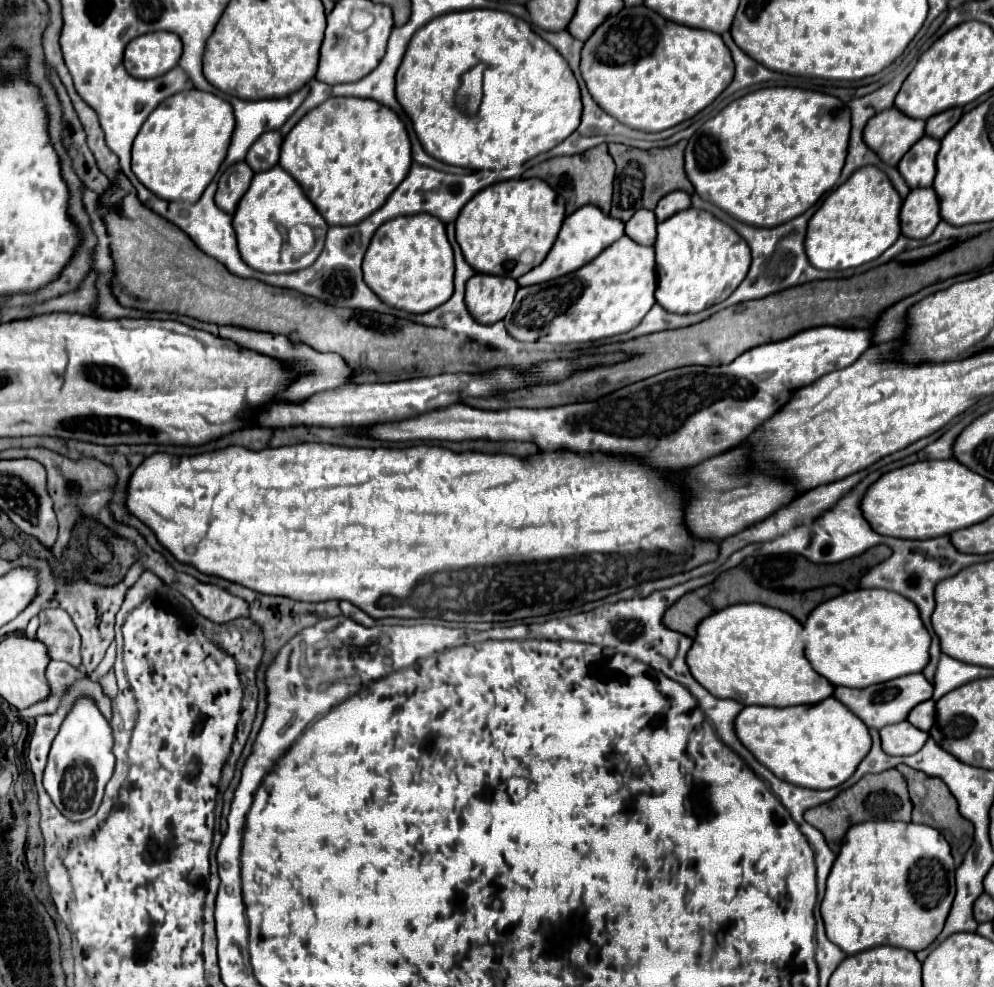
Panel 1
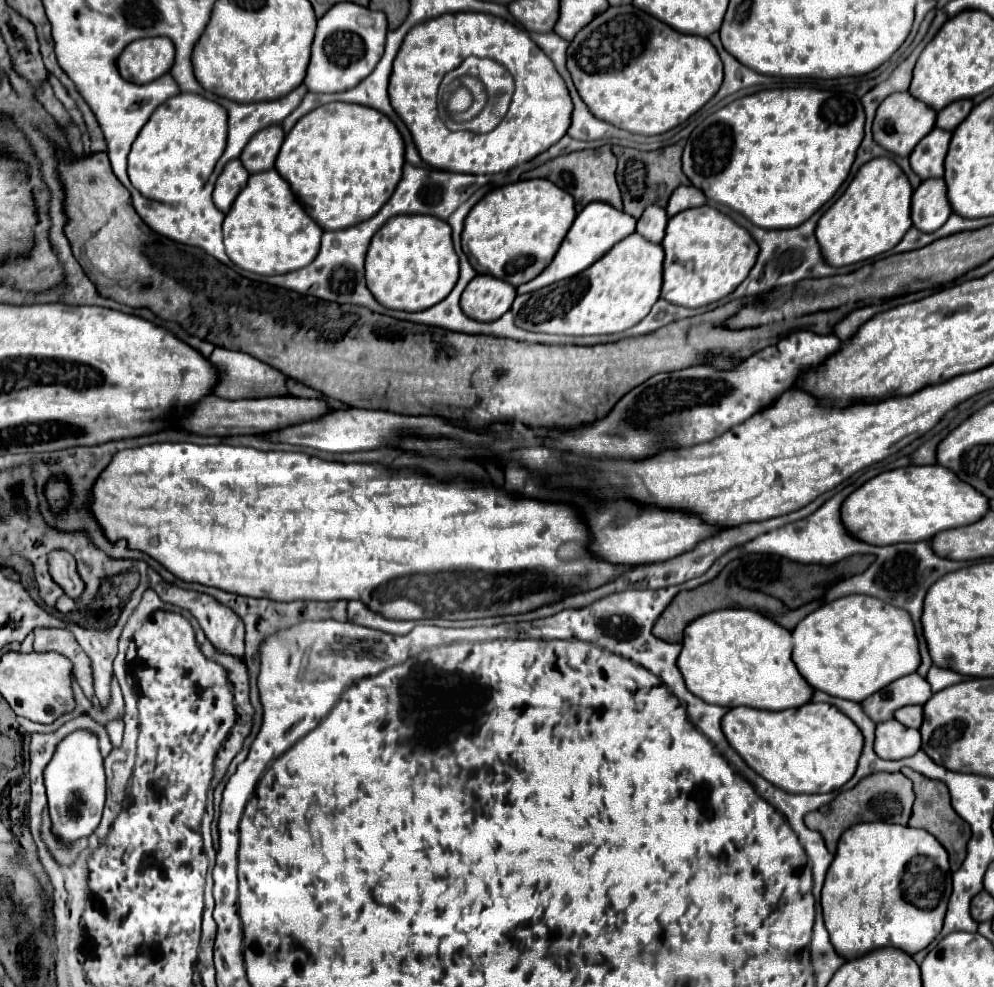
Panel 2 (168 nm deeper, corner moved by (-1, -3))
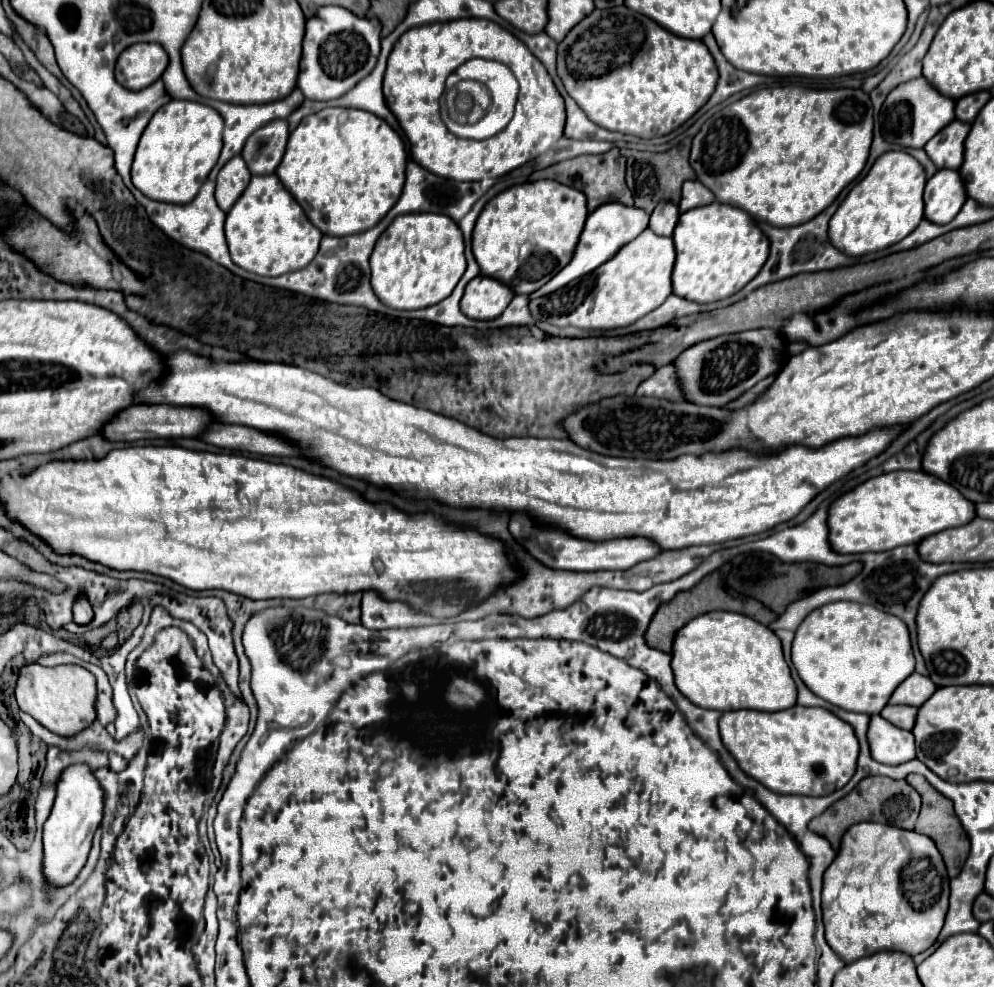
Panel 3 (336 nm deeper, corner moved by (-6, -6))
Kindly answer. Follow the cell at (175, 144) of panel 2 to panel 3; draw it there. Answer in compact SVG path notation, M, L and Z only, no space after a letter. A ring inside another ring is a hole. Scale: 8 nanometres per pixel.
M170 100L146 126L132 164L132 184L150 200L186 204L216 166L222 150L222 116L200 102Z

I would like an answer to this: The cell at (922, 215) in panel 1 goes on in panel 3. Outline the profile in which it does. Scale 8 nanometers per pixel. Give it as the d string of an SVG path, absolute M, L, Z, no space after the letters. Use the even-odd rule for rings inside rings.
M938 170L924 190L924 218L934 224L950 222L966 202L964 184L956 170Z

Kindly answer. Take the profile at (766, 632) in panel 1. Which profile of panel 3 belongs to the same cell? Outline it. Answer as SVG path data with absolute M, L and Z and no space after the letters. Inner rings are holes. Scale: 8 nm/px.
M708 612L694 618L682 630L678 630L672 656L672 670L678 690L700 708L714 708L720 712L740 708L778 712L796 704L798 690L792 680L792 672L784 660L780 638L768 626L748 616L736 612Z

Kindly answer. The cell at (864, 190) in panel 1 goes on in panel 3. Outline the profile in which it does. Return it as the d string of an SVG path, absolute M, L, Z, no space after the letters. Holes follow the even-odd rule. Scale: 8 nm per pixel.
M886 152L886 154L882 154L882 158L878 158L878 162L874 162L870 172L848 192L848 196L842 200L842 204L838 206L838 210L830 218L830 226L828 226L830 242L834 242L836 250L840 250L842 254L854 256L854 258L870 254L870 252L886 250L892 244L900 242L924 218L924 200L922 200L924 184L926 184L924 170L910 154L906 154L906 152Z

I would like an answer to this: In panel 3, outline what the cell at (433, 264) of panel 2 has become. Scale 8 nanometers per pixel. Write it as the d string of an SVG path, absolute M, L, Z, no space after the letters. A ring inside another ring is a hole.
M404 214L378 238L370 256L372 288L382 304L396 310L420 310L448 298L466 270L464 240L458 224L444 214Z

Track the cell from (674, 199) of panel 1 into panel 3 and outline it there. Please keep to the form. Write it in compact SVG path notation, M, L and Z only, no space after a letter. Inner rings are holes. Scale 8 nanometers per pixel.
M690 180L690 182L684 182L682 186L682 200L678 204L680 212L686 212L686 210L692 210L692 208L698 208L698 206L706 206L706 204L712 204L714 202L714 194L702 186L698 180Z

